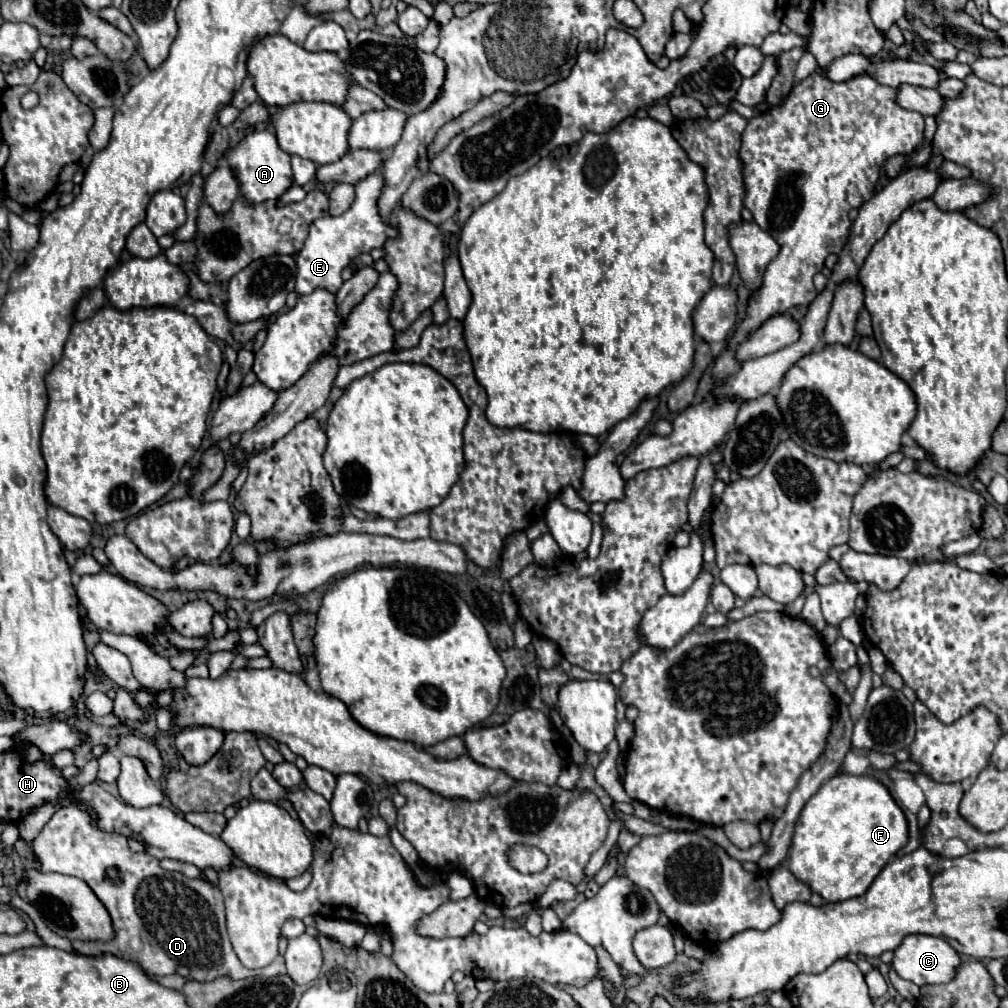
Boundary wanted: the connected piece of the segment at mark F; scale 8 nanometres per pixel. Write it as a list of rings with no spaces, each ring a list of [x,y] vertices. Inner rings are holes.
[[[836,774],[826,780],[802,808],[788,852],[788,870],[798,880],[808,884],[812,892],[820,894],[826,902],[842,902],[864,894],[874,882],[876,874],[890,862],[890,856],[904,848],[906,842],[908,822],[904,818],[904,812],[878,780],[854,774]]]

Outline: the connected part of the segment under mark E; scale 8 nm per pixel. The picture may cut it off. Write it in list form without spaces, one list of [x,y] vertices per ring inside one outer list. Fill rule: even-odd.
[[[374,172],[368,178],[356,182],[356,200],[342,216],[328,216],[312,222],[310,234],[304,242],[304,248],[300,250],[296,258],[296,294],[310,294],[316,288],[326,288],[330,292],[336,292],[342,286],[342,270],[350,264],[352,258],[370,252],[372,248],[384,246],[386,240],[398,238],[398,230],[384,224],[376,210],[376,198],[380,196],[380,190],[384,186],[382,172]]]

